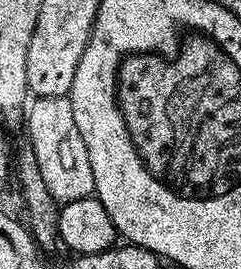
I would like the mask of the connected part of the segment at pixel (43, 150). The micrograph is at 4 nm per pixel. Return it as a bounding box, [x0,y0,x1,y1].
[26,96,94,203]

